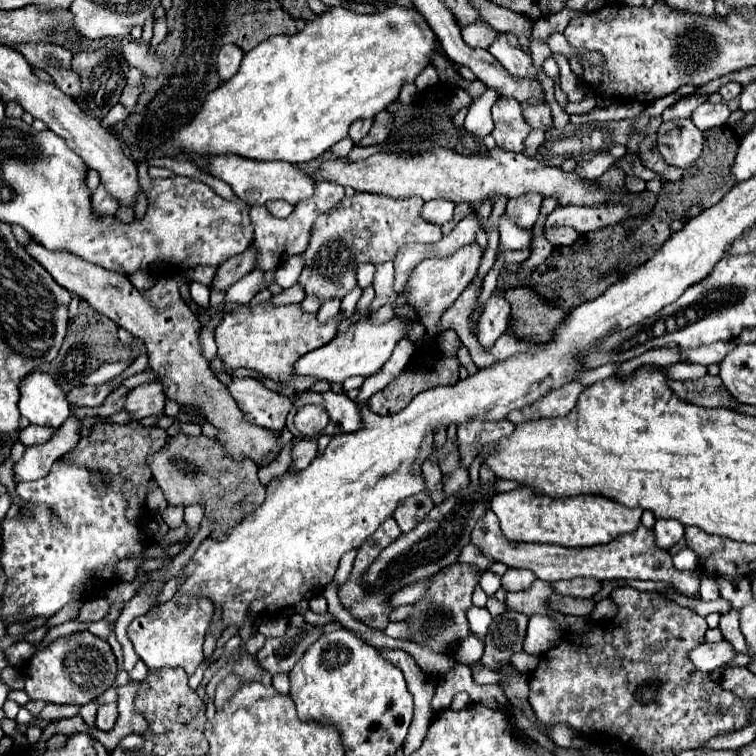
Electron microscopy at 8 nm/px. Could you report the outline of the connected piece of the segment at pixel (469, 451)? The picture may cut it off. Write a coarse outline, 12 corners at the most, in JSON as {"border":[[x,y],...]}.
{"border":[[468,421],[456,439],[460,467],[470,469],[484,445],[510,437],[510,421]]}

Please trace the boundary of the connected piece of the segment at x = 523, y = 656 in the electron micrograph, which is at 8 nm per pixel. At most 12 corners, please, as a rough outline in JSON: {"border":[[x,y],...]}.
{"border":[[514,653],[512,667],[530,675],[538,657],[528,653]]}

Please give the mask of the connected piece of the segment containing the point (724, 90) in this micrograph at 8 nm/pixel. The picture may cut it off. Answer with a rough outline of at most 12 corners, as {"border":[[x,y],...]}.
{"border":[[726,83],[718,89],[724,101],[740,97],[740,83]]}

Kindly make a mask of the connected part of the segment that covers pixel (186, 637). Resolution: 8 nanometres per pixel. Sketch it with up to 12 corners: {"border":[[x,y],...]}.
{"border":[[176,593],[128,637],[148,669],[192,675],[214,605]]}

